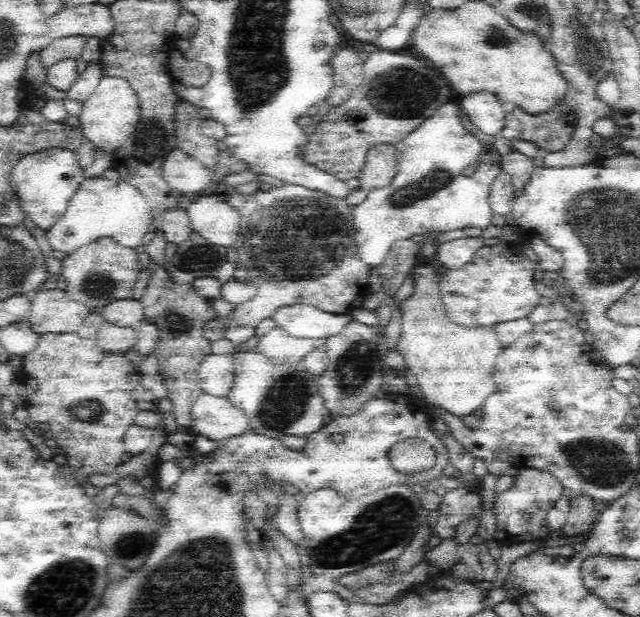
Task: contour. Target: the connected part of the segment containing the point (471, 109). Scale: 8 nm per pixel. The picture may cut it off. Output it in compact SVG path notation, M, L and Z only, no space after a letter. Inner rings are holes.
M479 91L462 96L462 110L469 120L484 134L497 136L505 125L505 108L489 91Z

